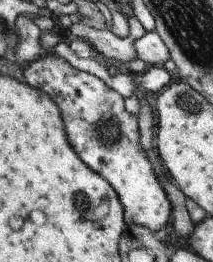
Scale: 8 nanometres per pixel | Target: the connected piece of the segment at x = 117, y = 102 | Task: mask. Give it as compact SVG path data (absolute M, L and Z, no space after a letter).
M49 53L25 67L24 77L26 83L31 87L39 88L53 98L62 113L70 144L77 155L91 169L103 176L117 192L124 209L126 223L147 227L155 233L165 227L171 221L172 205L139 141L136 115L128 113L124 108L124 98L98 77L78 70L71 66L66 59Z

